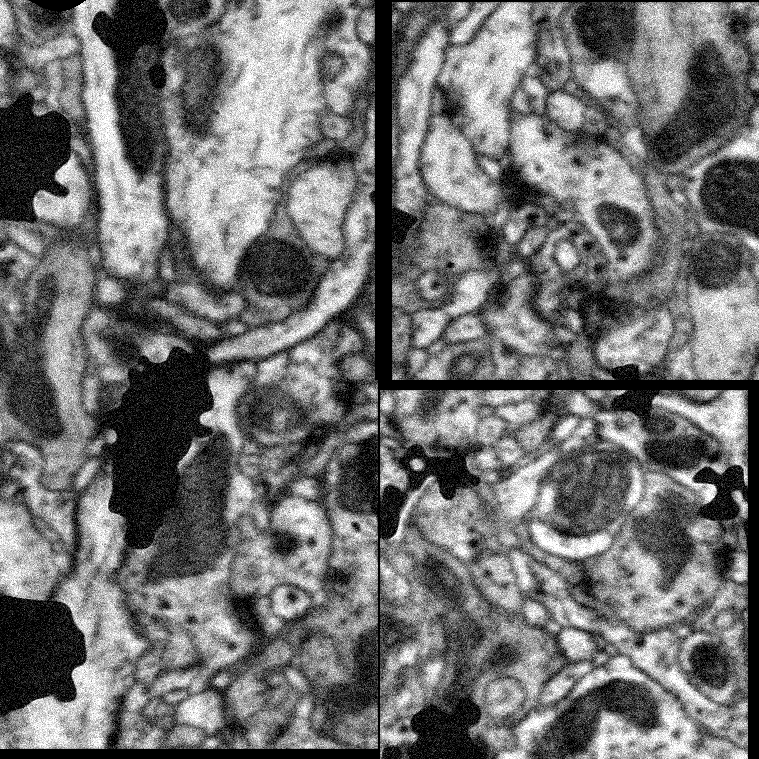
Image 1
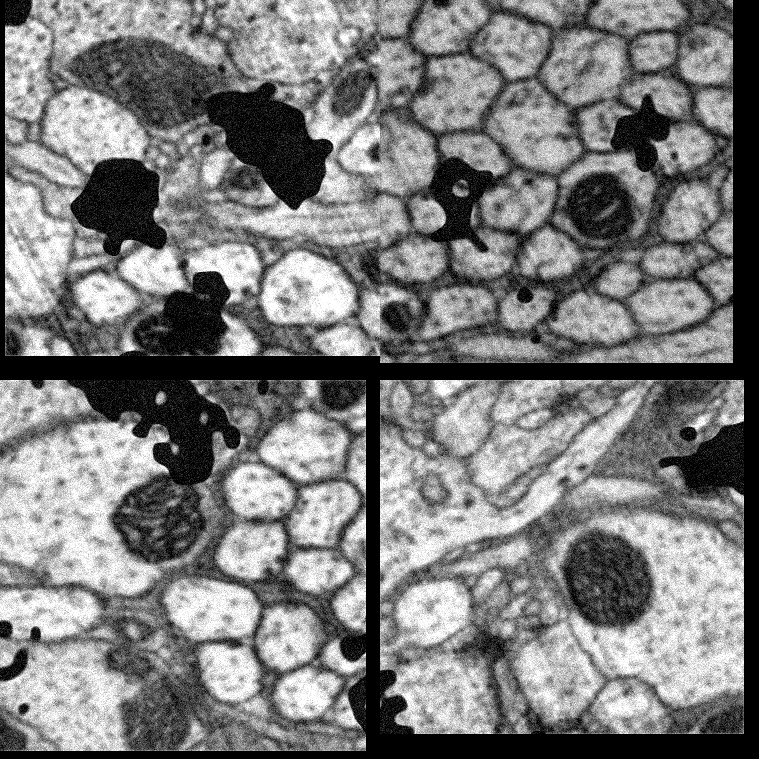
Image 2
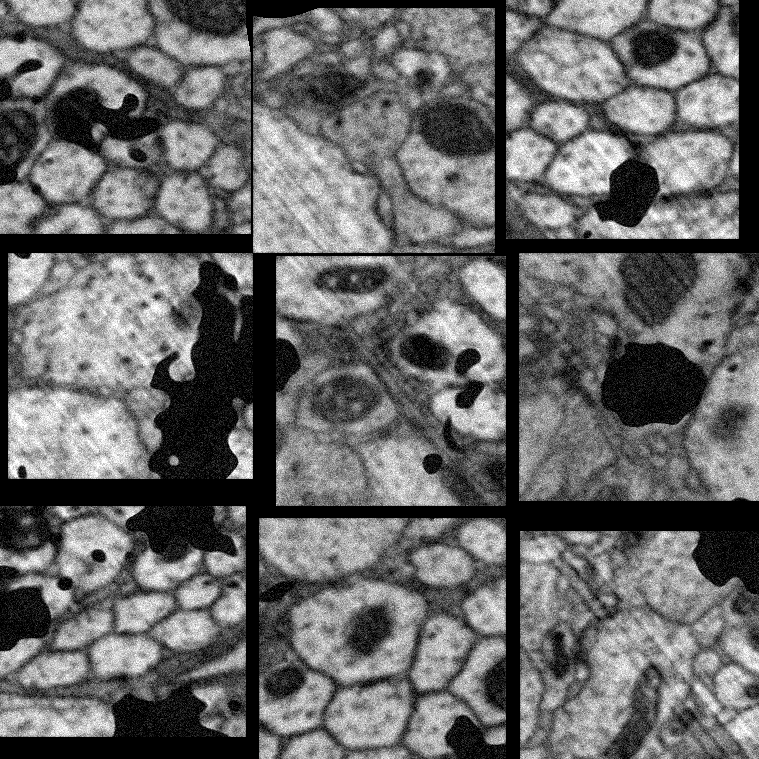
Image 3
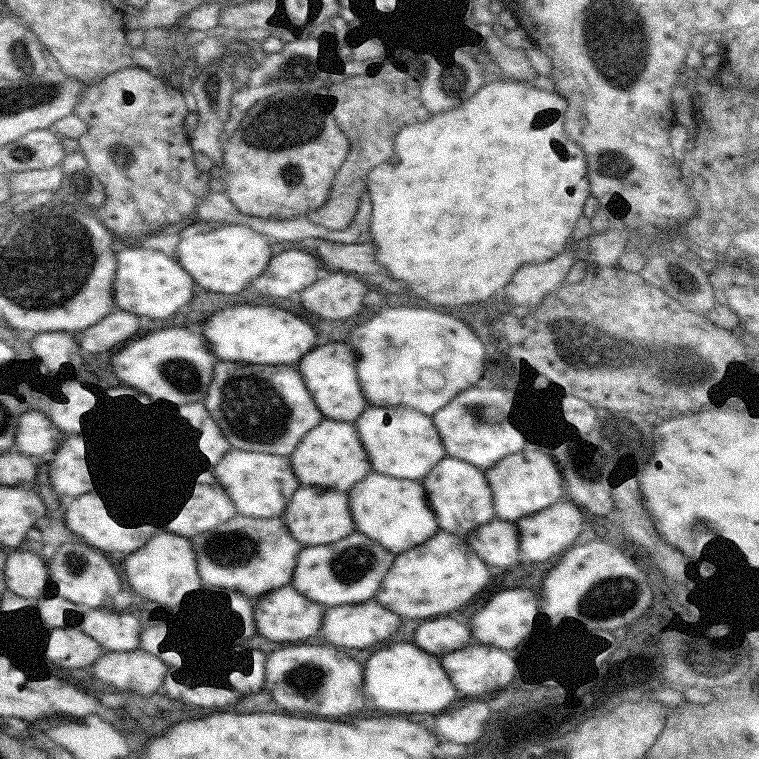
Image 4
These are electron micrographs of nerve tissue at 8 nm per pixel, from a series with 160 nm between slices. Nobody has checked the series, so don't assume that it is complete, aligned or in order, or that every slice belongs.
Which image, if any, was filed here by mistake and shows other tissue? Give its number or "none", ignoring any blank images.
1

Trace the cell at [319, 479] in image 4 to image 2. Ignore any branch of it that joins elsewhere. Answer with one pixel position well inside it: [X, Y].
[460, 91]

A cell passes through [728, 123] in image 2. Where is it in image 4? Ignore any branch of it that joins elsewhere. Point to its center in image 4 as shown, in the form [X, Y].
[77, 467]

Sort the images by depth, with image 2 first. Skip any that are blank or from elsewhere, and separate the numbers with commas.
2, 3, 4

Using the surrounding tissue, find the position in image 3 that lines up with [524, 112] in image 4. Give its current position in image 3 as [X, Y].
[753, 359]

